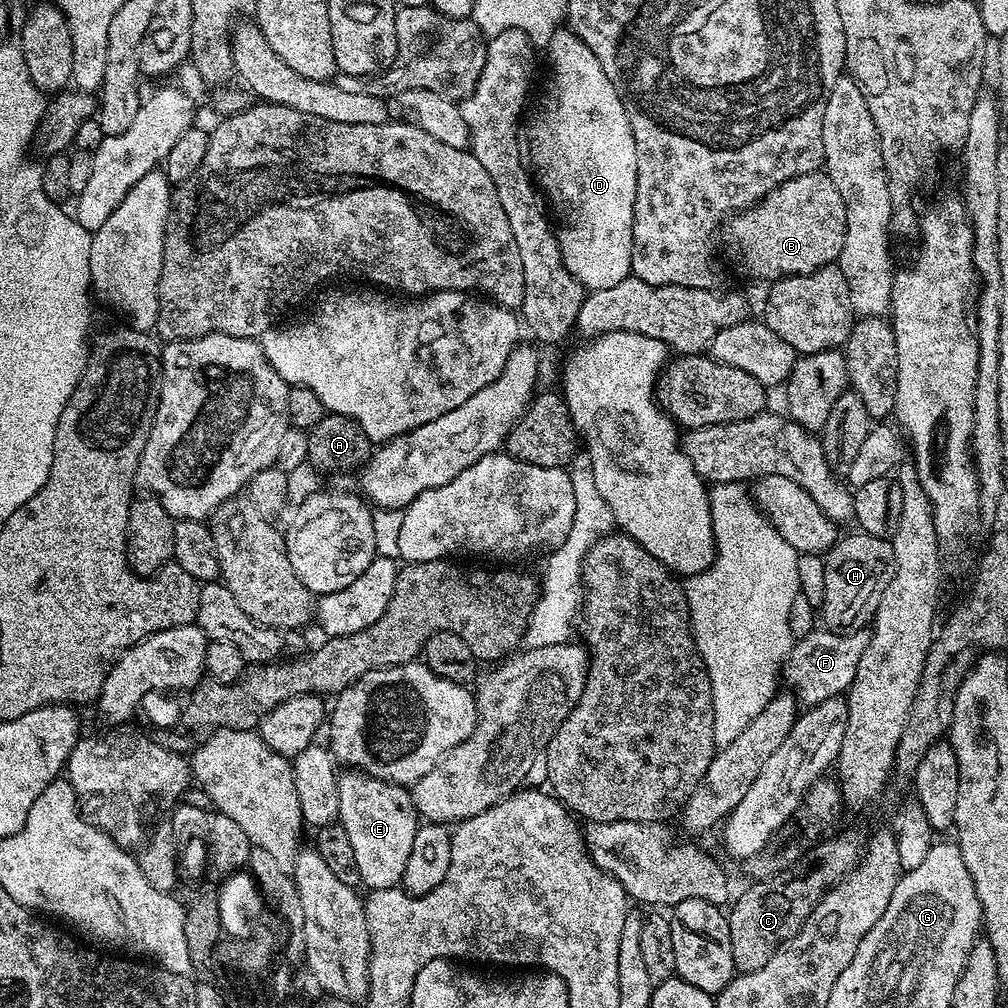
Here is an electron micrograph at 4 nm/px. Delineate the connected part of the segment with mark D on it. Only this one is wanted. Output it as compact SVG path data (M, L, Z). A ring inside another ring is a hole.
M557 30L550 38L546 55L552 67L552 109L541 118L540 124L523 129L520 158L534 177L539 191L546 197L551 211L553 208L568 227L555 233L566 270L588 292L610 290L610 286L632 275L632 223L638 178L634 134L614 82L606 78L602 62L594 58L594 50L590 50L582 38L575 36L571 30Z

